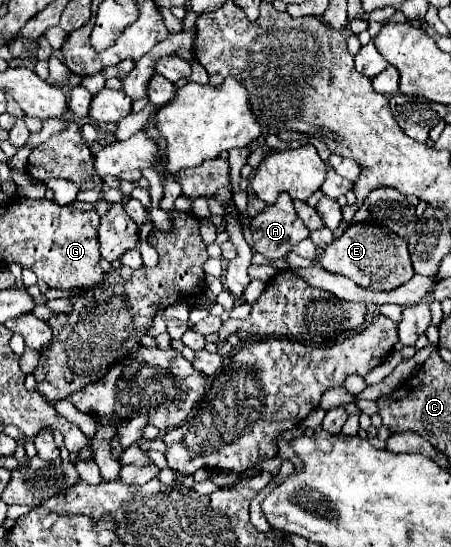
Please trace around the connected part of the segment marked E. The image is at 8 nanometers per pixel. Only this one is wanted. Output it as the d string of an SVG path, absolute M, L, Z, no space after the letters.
M365 222L351 224L339 238L335 238L329 246L325 246L321 266L329 272L351 278L361 288L373 288L373 290L393 290L405 284L415 274L407 252L407 242L393 232L383 232L379 226Z

